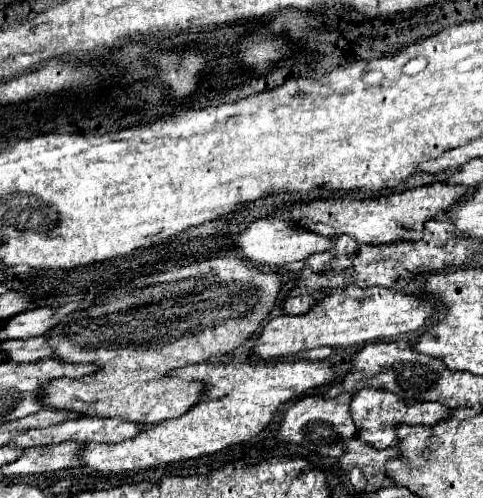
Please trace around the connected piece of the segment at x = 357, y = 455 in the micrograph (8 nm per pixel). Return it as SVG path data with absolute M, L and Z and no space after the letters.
M350 440L346 442L344 454L338 458L338 468L344 474L350 474L352 468L358 468L368 482L374 480L376 474L384 474L384 464L386 460L394 458L398 454L398 448L384 448L376 450L360 440Z

